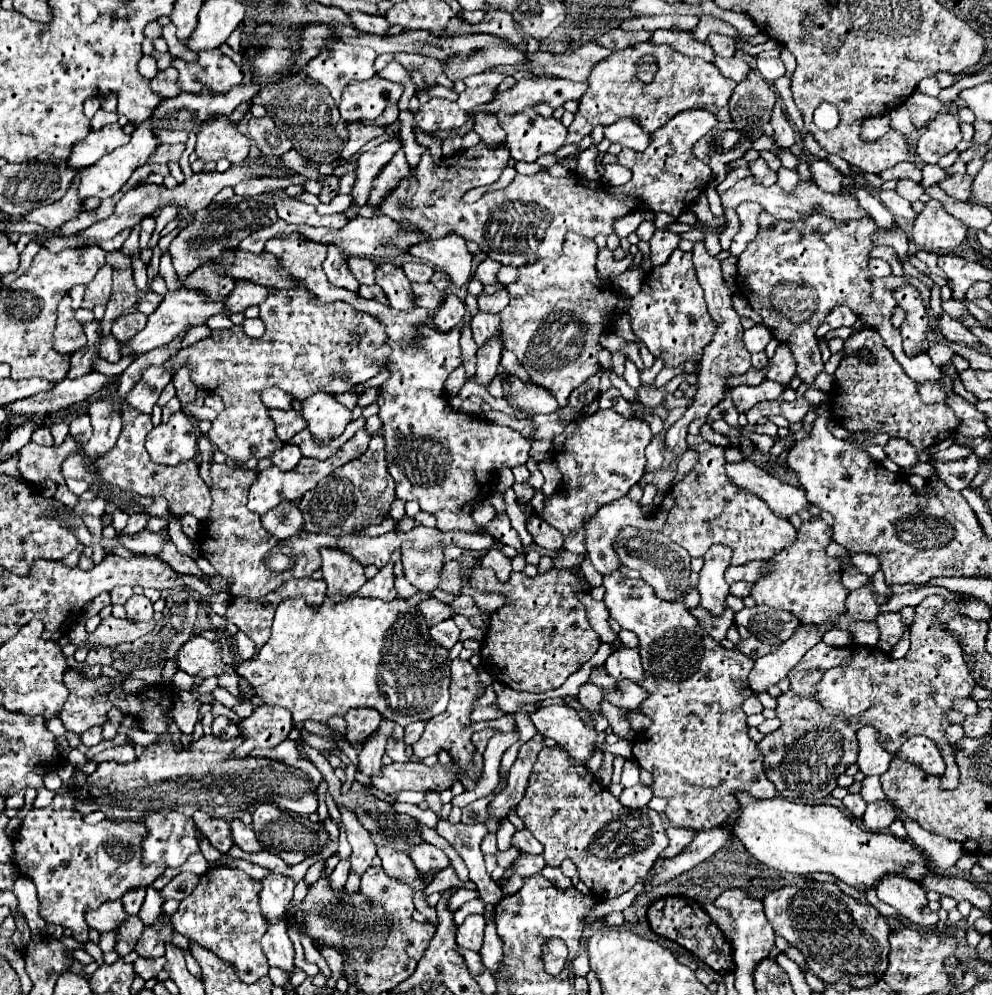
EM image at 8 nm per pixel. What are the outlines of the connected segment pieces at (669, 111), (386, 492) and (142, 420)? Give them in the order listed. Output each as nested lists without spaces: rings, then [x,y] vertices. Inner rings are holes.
[[[653,42],[635,44],[633,48],[615,52],[605,60],[597,62],[587,80],[589,88],[585,96],[579,100],[579,110],[575,112],[575,120],[569,126],[569,136],[565,144],[577,144],[581,138],[593,132],[595,126],[609,126],[621,118],[635,120],[645,132],[653,134],[657,128],[667,124],[675,114],[691,108],[703,108],[717,116],[719,122],[729,122],[729,96],[737,82],[721,76],[717,68],[701,58],[683,56],[671,46],[657,46]],[[645,54],[653,54],[659,62],[659,70],[651,84],[643,84],[635,76],[637,60]]]
[[[373,436],[367,452],[359,460],[337,468],[329,478],[309,490],[297,506],[303,512],[307,532],[339,536],[381,524],[389,516],[391,502],[395,498],[395,482],[385,466],[385,440],[381,440],[381,436]]]
[[[125,408],[121,418],[123,418],[123,430],[119,434],[117,444],[103,458],[95,460],[95,466],[99,470],[101,480],[107,484],[115,484],[121,490],[131,490],[131,492],[141,494],[141,496],[151,496],[151,498],[163,496],[169,500],[169,508],[177,516],[193,514],[199,522],[203,522],[209,516],[211,494],[209,494],[207,484],[199,476],[199,466],[193,460],[189,460],[185,464],[177,464],[177,466],[153,464],[149,460],[147,450],[145,450],[145,438],[153,428],[151,416],[145,416],[141,412]]]

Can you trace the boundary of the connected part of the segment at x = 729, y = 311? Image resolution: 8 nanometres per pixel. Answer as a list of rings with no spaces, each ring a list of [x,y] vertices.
[[[695,242],[693,246],[693,264],[695,264],[695,270],[697,270],[697,278],[705,290],[705,302],[707,302],[707,308],[709,308],[709,314],[713,318],[713,322],[717,324],[717,332],[711,340],[711,344],[705,348],[705,354],[703,354],[703,360],[701,360],[701,366],[699,366],[699,378],[697,378],[697,394],[693,398],[693,404],[687,408],[687,412],[667,430],[667,436],[665,436],[665,444],[667,444],[667,450],[673,452],[677,458],[673,462],[673,468],[669,470],[657,470],[657,472],[651,472],[651,474],[645,474],[643,476],[643,484],[655,484],[659,490],[667,490],[671,480],[675,478],[677,470],[677,462],[681,460],[683,452],[687,450],[687,428],[693,420],[697,418],[705,418],[709,414],[709,410],[713,406],[717,406],[721,400],[725,400],[725,390],[727,390],[727,378],[729,376],[741,376],[745,374],[749,368],[751,368],[751,354],[747,352],[745,344],[743,344],[743,326],[739,322],[739,316],[737,312],[733,310],[731,306],[731,292],[727,290],[725,286],[725,280],[721,276],[721,264],[719,260],[715,260],[715,256],[709,256],[703,242]]]

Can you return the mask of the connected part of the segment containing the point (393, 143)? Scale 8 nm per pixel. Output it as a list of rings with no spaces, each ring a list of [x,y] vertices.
[[[395,136],[391,140],[385,140],[383,144],[379,144],[377,148],[373,148],[371,152],[365,152],[359,156],[357,160],[357,184],[353,188],[353,198],[355,204],[345,212],[349,216],[349,220],[357,218],[357,212],[361,206],[367,204],[369,192],[373,188],[373,180],[379,176],[381,168],[385,164],[389,164],[389,160],[393,158],[393,154],[401,148],[401,138]]]

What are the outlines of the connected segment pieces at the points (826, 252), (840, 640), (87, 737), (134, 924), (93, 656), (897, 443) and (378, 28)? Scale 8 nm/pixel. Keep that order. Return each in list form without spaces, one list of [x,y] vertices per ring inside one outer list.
[[[817,210],[805,222],[783,222],[768,212],[762,212],[758,222],[759,234],[739,256],[736,277],[741,280],[741,292],[749,306],[761,316],[761,324],[769,328],[773,338],[789,342],[801,382],[813,384],[823,370],[815,330],[839,304],[849,306],[865,326],[879,330],[885,346],[911,380],[917,384],[941,382],[941,368],[935,366],[929,356],[905,356],[901,334],[891,326],[891,312],[897,304],[893,300],[893,290],[903,286],[905,280],[897,276],[875,278],[869,272],[867,260],[873,248],[871,234],[879,228],[873,218],[837,222],[821,216]]]
[[[829,630],[829,632],[823,636],[823,642],[825,642],[827,646],[847,646],[847,644],[851,644],[849,634],[843,632],[843,630]]]
[[[95,726],[95,728],[89,728],[87,732],[83,732],[81,736],[81,742],[89,748],[89,746],[95,746],[95,744],[99,744],[103,738],[101,738],[101,728],[99,726]]]
[[[129,916],[119,924],[119,928],[115,928],[117,944],[115,944],[113,950],[119,956],[127,956],[137,946],[137,941],[140,939],[143,931],[144,924],[138,916]]]
[[[93,648],[93,650],[89,650],[89,654],[85,658],[85,664],[89,664],[89,666],[95,666],[95,664],[109,666],[111,662],[113,662],[111,648]]]
[[[889,438],[887,446],[883,448],[885,456],[891,458],[897,466],[901,468],[911,468],[917,464],[917,454],[915,454],[915,448],[911,444],[907,444],[903,438]]]
[[[351,12],[349,16],[351,16],[353,28],[357,28],[361,32],[383,34],[385,30],[389,30],[389,24],[383,16],[373,16],[373,14],[365,14],[365,12]]]

